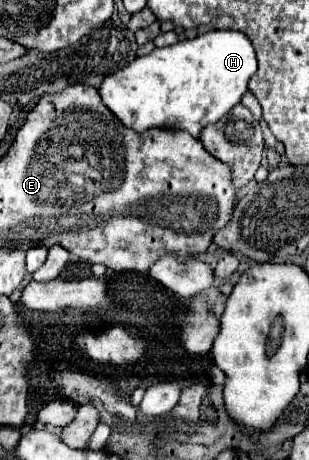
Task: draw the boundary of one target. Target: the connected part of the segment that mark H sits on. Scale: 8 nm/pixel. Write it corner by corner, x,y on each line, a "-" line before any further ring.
209,31
195,39
179,41
171,47
153,49
145,57
137,57
131,65
107,75
99,87
103,103
129,129
145,133
149,129
183,129
199,139
201,129
213,125
229,113
249,91
247,85
257,69
257,57
251,41
239,31

